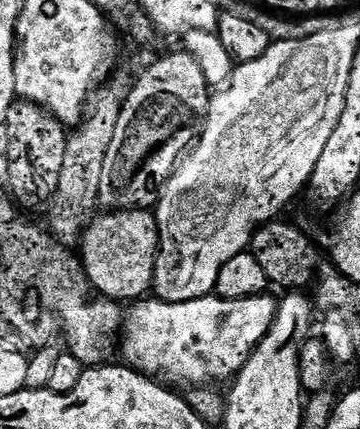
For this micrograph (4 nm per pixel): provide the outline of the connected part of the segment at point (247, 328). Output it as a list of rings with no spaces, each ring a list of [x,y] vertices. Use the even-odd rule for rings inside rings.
[[[214,294],[174,304],[145,298],[134,303],[133,313],[128,313],[119,352],[125,355],[124,363],[134,372],[160,378],[173,386],[213,386],[218,383],[216,380],[229,382],[257,349],[267,330],[271,330],[278,305],[269,294],[242,300],[225,300]]]

